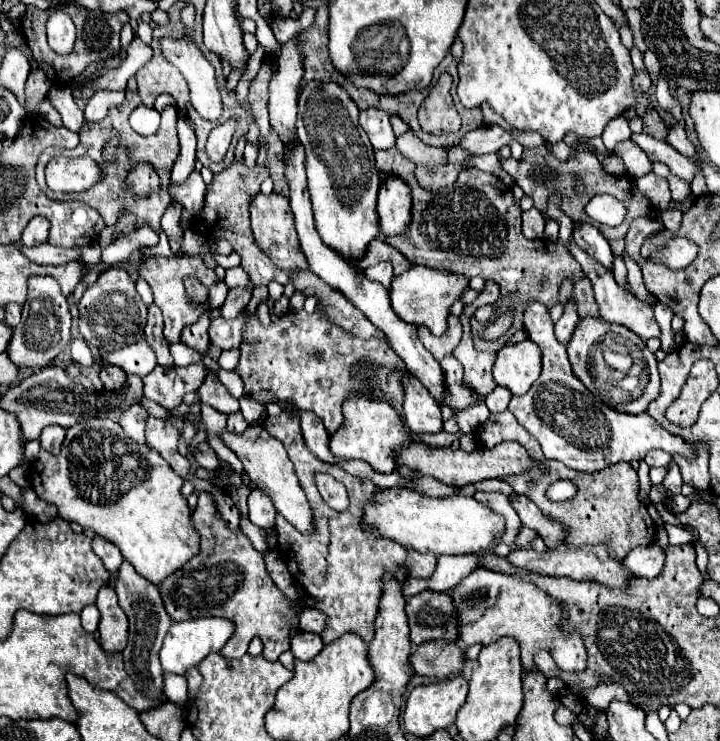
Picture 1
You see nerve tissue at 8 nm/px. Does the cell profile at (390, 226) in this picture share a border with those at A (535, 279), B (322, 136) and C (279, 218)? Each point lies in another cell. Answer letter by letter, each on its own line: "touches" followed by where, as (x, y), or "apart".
A: touches (411, 203)
B: touches (376, 203)
C: apart

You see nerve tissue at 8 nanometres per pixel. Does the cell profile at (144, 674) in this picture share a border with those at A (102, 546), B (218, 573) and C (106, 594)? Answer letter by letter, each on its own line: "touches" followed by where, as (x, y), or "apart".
A: touches (117, 574)
B: touches (163, 604)
C: touches (118, 600)

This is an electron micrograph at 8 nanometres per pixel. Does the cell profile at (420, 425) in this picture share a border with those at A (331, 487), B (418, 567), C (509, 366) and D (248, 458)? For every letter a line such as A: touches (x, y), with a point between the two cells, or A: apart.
A: apart
B: apart
C: apart
D: apart

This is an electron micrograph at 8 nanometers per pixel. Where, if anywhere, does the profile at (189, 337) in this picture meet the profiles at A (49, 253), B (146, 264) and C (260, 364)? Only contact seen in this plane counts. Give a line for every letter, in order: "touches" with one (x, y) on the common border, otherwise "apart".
A: apart
B: touches (191, 323)
C: apart

